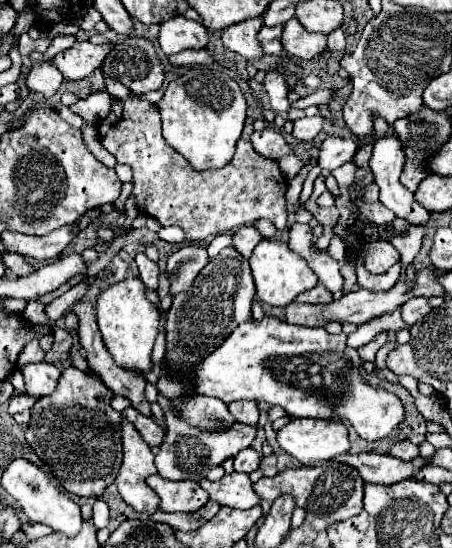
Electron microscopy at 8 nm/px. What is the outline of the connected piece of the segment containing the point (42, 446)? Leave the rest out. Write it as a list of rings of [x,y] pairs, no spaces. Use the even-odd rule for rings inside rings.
[[[66,367],[56,391],[38,399],[32,409],[32,421],[26,429],[26,441],[36,451],[36,455],[52,469],[62,487],[72,495],[100,497],[118,475],[122,463],[122,415],[110,407],[110,397],[112,391],[102,383],[102,379],[78,371],[76,367]]]

